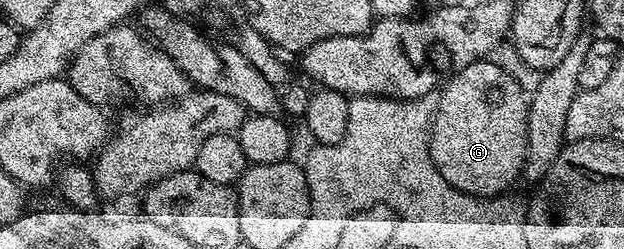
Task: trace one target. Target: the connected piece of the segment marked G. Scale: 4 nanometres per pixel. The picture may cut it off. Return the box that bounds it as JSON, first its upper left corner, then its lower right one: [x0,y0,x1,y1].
[428,61,528,197]

